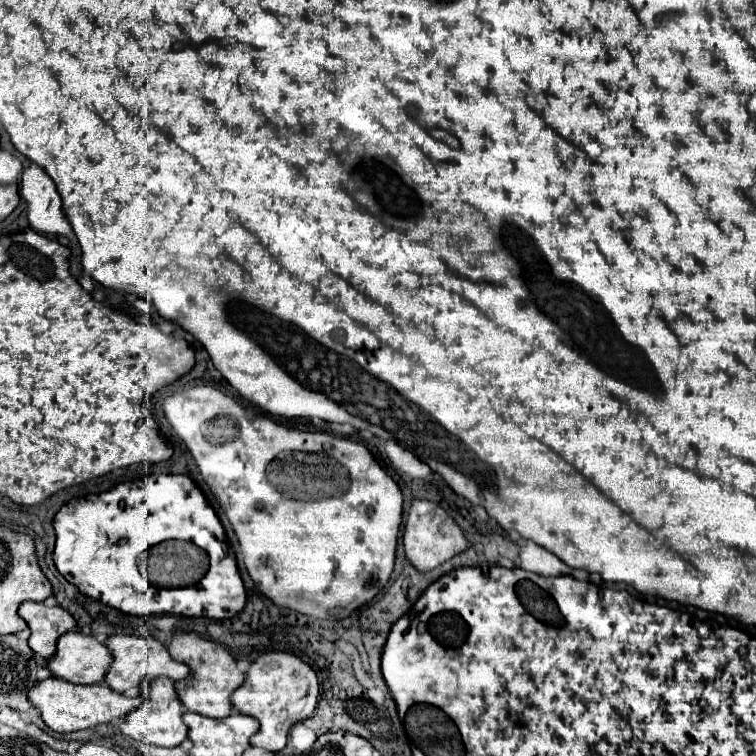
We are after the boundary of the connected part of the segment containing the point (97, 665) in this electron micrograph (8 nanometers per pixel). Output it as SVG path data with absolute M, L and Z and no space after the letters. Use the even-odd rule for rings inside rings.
M73 629L57 639L57 653L43 665L59 679L69 683L101 683L111 667L111 653L95 637Z

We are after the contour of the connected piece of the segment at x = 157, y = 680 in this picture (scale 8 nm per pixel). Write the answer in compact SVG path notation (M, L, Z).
M153 677L153 681L143 681L143 705L139 705L133 713L127 713L119 721L119 731L131 739L137 739L145 745L157 747L177 747L187 739L187 725L183 723L185 707L181 705L173 681L167 677Z

